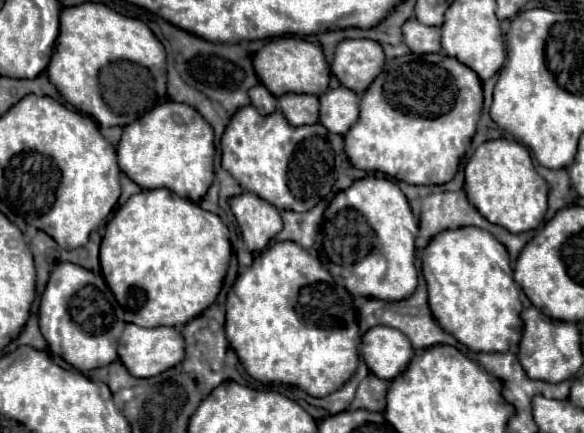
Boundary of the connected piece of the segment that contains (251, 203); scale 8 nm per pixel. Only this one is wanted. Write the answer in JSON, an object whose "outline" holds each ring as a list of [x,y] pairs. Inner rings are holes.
{"outline":[[[240,193],[230,201],[232,213],[240,225],[248,251],[262,251],[282,229],[280,213],[274,205],[258,199],[254,193]]]}

